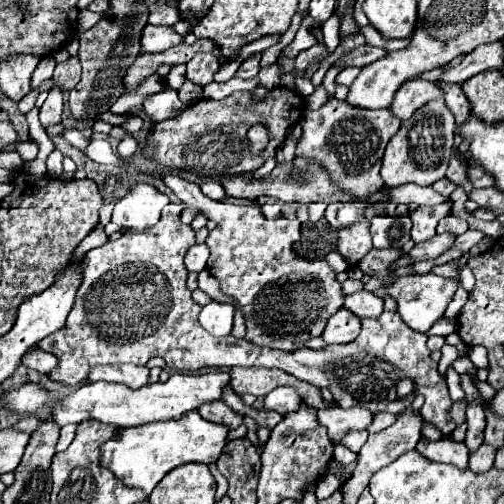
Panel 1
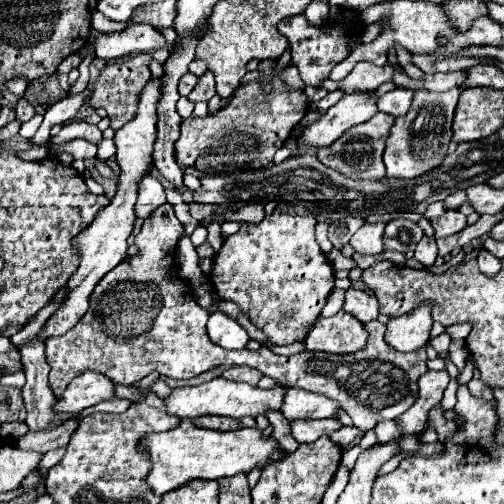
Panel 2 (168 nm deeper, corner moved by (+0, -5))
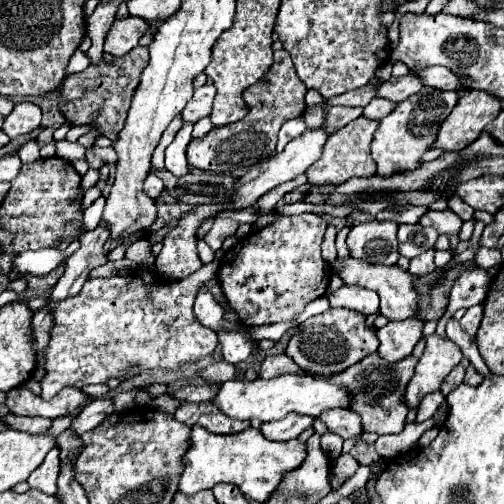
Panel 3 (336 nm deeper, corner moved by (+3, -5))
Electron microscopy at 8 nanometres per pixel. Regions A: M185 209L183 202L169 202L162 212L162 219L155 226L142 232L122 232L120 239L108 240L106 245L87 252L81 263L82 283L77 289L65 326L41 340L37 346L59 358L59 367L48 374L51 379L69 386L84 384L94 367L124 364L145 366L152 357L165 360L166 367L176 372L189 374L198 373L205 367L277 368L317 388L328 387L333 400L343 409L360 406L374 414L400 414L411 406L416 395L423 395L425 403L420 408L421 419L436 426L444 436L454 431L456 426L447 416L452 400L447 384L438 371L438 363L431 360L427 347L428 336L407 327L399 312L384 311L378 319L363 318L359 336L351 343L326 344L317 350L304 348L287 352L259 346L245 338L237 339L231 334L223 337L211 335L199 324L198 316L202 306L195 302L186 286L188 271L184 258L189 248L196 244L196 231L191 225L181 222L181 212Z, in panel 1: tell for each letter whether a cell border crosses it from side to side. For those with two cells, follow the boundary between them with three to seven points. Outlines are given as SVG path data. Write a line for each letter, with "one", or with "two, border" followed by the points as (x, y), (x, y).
A: one

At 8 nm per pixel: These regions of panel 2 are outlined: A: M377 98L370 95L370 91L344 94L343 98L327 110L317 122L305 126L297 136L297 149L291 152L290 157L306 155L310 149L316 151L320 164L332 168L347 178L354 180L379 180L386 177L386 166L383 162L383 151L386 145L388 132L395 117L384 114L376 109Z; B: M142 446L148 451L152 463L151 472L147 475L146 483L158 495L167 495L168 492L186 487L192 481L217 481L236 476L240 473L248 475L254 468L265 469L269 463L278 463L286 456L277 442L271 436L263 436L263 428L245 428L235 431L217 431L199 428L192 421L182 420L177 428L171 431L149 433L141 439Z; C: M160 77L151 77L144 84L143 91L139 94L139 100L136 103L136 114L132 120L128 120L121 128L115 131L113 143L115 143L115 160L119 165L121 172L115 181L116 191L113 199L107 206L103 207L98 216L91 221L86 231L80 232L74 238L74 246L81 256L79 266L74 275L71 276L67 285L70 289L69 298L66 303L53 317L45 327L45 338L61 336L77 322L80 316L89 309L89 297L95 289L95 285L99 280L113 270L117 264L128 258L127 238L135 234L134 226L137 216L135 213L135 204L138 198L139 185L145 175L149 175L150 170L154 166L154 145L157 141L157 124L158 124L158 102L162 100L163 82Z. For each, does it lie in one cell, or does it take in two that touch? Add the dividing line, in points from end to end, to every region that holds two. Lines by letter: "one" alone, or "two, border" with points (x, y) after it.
A: two, border (377, 111), (368, 119), (349, 127), (329, 145), (318, 147), (315, 150)
B: one
C: one

